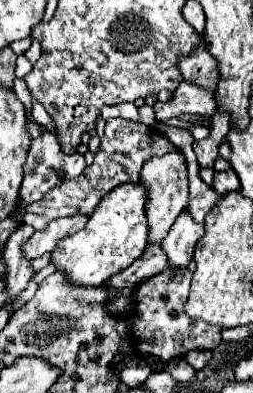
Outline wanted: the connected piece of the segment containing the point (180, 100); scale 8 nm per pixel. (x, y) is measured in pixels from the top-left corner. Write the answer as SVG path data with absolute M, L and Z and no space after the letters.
M182 81L180 87L174 91L170 103L160 103L158 101L153 109L158 121L172 119L172 117L178 117L182 113L208 115L210 117L216 109L216 97L206 87Z

